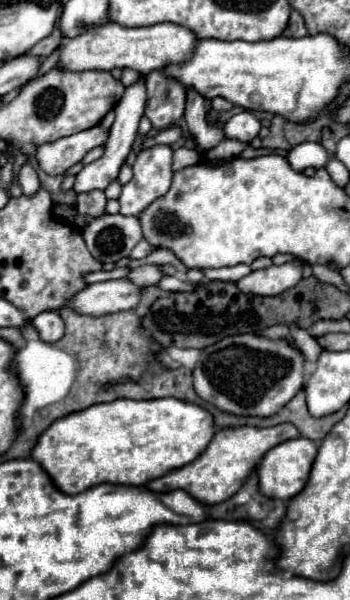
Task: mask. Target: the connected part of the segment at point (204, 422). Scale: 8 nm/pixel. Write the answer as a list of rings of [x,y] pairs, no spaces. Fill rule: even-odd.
[[[175,397],[149,401],[117,399],[57,419],[39,437],[31,457],[51,475],[61,491],[75,495],[99,483],[147,485],[195,461],[213,435],[213,415],[189,401]]]

